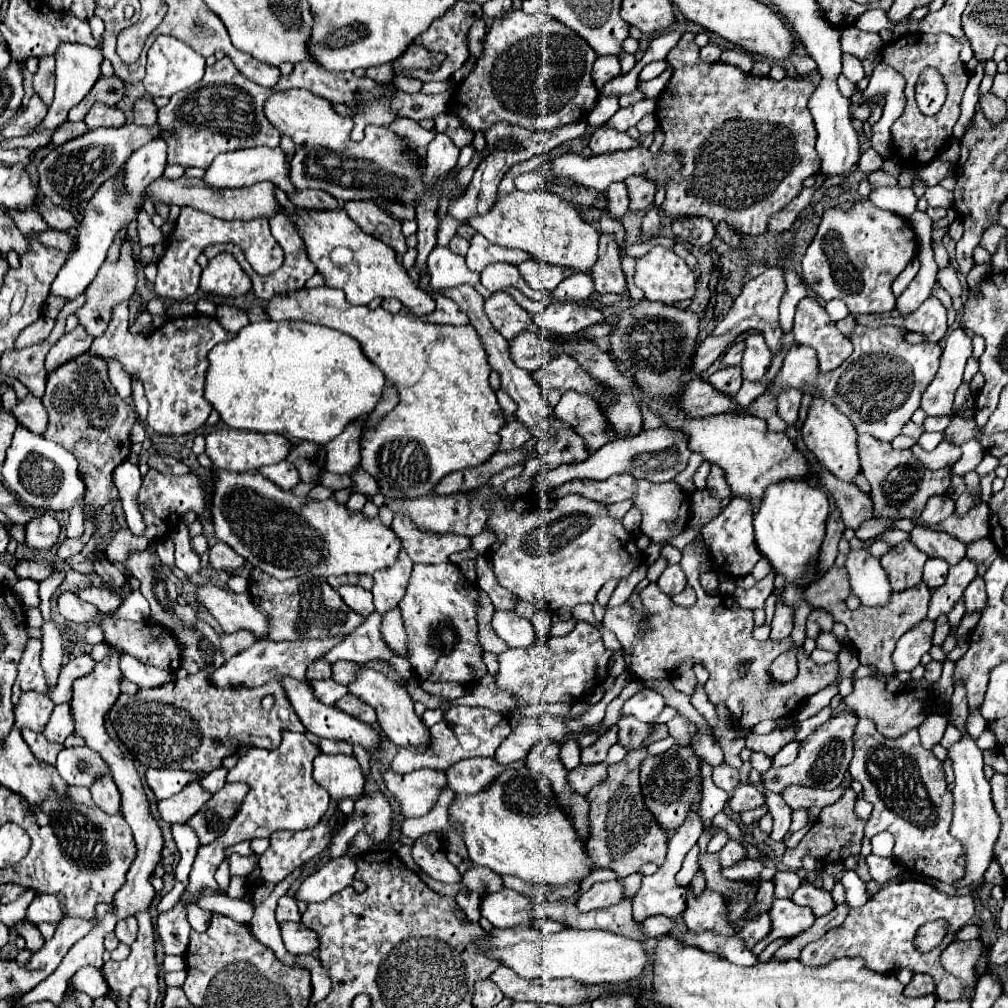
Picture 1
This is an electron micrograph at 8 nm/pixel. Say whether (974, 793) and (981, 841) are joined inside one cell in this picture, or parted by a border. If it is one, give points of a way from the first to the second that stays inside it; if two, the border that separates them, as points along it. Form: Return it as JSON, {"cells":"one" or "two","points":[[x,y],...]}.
{"cells":"one","points":[[976,818]]}

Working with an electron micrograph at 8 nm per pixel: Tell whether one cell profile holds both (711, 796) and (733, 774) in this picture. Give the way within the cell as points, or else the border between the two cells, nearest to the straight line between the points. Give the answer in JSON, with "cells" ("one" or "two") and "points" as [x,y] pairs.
{"cells":"two","points":[[714,767],[713,783],[715,783],[717,787],[723,789],[723,791],[726,791],[728,794],[730,794]]}

